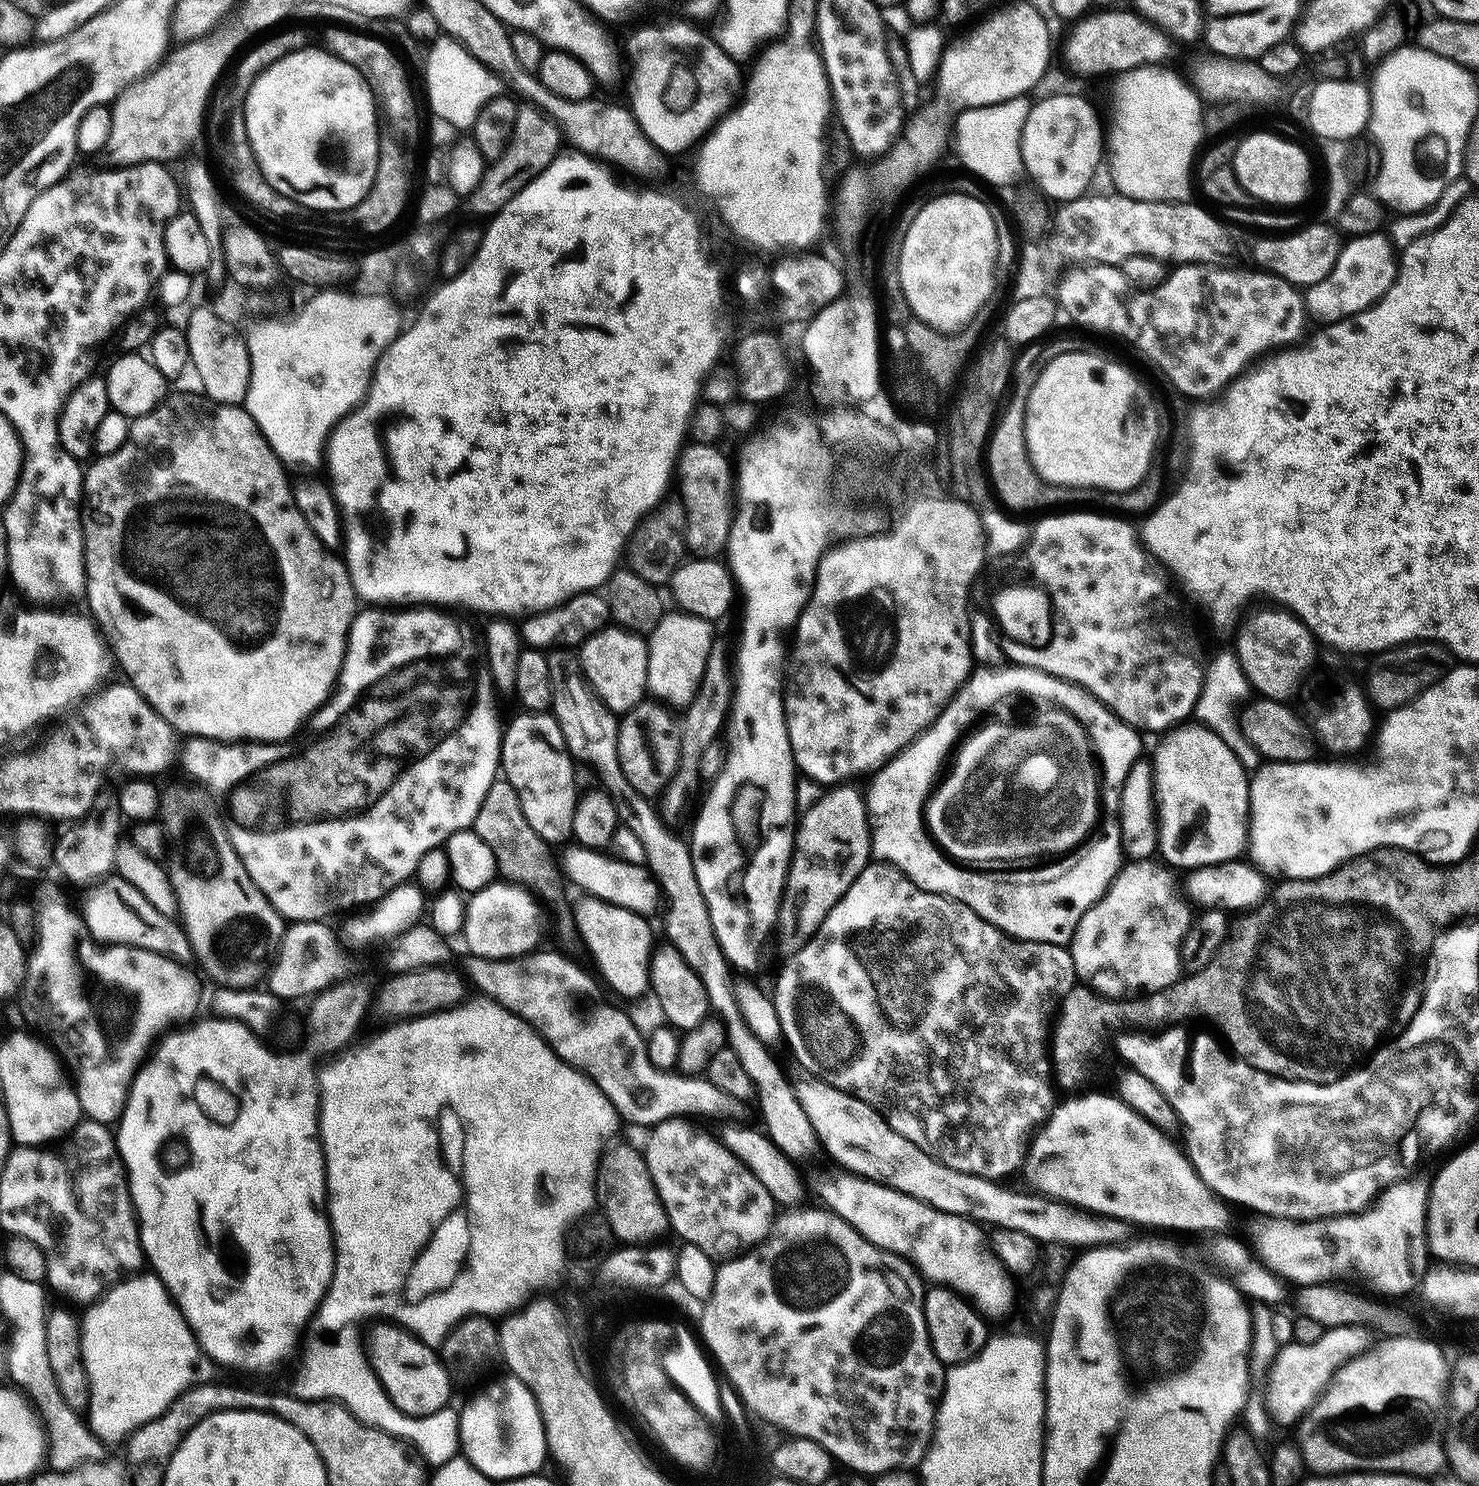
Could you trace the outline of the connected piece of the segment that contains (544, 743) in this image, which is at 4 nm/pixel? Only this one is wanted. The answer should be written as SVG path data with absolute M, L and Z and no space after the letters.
M524 712L519 715L514 717L509 724L507 721L502 732L500 768L503 779L508 780L510 786L514 786L514 790L518 794L518 802L522 806L522 814L526 814L526 822L530 822L534 834L538 834L538 838L542 838L550 846L567 845L573 839L574 810L578 799L576 772L572 769L574 759L568 752L562 730L553 715L548 712Z

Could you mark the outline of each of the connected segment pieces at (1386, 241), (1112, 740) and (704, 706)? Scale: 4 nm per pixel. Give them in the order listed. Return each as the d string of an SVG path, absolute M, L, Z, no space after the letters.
M1383 231L1351 237L1341 247L1338 262L1334 262L1334 270L1330 270L1330 274L1326 274L1322 282L1307 285L1303 293L1307 315L1311 319L1313 316L1314 319L1320 320L1321 325L1326 325L1365 312L1371 304L1380 301L1386 290L1390 290L1397 267L1397 249Z
M977 667L968 675L968 679L972 684L967 681L952 697L956 704L951 701L949 704L952 708L946 705L940 717L925 732L920 733L898 756L892 757L871 777L872 785L866 788L866 803L872 830L872 856L877 861L892 864L902 870L902 874L906 874L914 886L970 906L974 914L995 928L1000 928L1007 936L1013 936L1015 940L1067 945L1076 933L1082 914L1086 914L1086 910L1090 910L1090 906L1097 904L1106 894L1125 859L1124 848L1120 844L1120 800L1122 786L1130 774L1130 766L1134 766L1138 759L1137 729L1122 722L1122 718L1115 716L1101 700L1094 698L1094 694L1082 686L1038 669L1035 672L1024 672L1024 688L1028 688L1028 692L1036 692L1036 702L1041 696L1052 696L1052 706L1059 711L1069 712L1078 723L1084 725L1089 745L1098 761L1098 800L1106 808L1109 818L1105 833L1100 837L1100 842L1096 843L1096 848L1089 848L1088 856L1084 856L1084 860L1080 860L1080 864L1076 864L1068 876L1060 876L1060 880L1052 880L1052 884L1001 886L1000 880L994 878L993 871L971 872L968 869L971 867L961 866L945 855L926 827L926 805L930 799L930 789L941 775L940 767L944 759L946 764L950 753L969 731L968 724L975 725L980 715L993 711L988 704L988 667Z
M720 638L713 639L710 658L706 658L706 670L702 674L702 682L698 686L694 698L687 708L683 709L682 715L678 720L680 729L680 766L676 769L676 773L672 775L672 789L667 793L670 807L676 808L683 802L684 792L692 792L696 787L701 787L700 759L702 758L702 753L706 750L706 746L717 743L719 736L716 735L719 732L721 735L725 731L728 713L732 706L733 691L734 676L730 671L730 652L724 649L724 644L720 641Z

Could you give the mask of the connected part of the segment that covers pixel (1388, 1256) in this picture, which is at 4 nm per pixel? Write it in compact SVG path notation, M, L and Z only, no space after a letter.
M1405 1178L1398 1184L1392 1184L1376 1197L1371 1206L1350 1216L1329 1216L1322 1220L1303 1222L1264 1222L1256 1232L1255 1255L1271 1272L1287 1281L1294 1280L1298 1286L1332 1282L1337 1279L1335 1276L1344 1276L1347 1272L1356 1271L1362 1279L1369 1280L1378 1291L1385 1292L1388 1296L1400 1296L1411 1288L1413 1291L1422 1279L1421 1274L1427 1272L1430 1267L1426 1235L1429 1185L1416 1179Z

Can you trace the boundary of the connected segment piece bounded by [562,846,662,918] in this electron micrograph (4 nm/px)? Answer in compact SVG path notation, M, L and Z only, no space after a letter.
M568 846L563 849L564 864L562 872L581 888L581 893L587 894L593 900L605 900L619 908L637 912L639 916L651 917L651 912L661 907L662 895L655 877L652 876L644 864L631 864L617 858L615 855L605 854L595 848Z

